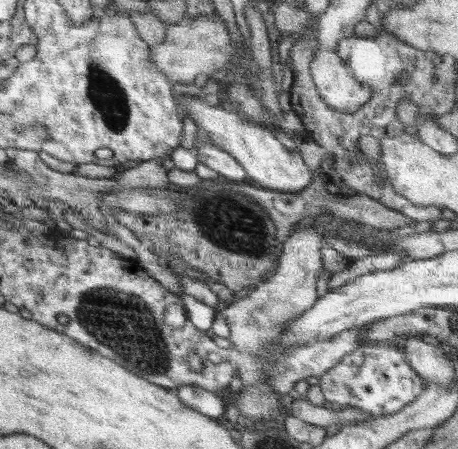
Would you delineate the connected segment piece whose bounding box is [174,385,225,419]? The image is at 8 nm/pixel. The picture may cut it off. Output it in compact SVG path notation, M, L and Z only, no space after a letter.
M182 385L174 388L178 397L190 408L197 409L198 412L205 413L206 416L224 418L225 408L222 398L217 392L204 390L200 386Z

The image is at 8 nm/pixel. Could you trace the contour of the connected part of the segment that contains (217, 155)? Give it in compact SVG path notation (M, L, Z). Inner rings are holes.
M210 141L200 143L195 148L197 162L215 170L231 180L249 180L240 163L228 152L218 148Z

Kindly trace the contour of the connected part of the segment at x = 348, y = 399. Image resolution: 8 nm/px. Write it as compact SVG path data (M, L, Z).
M397 340L362 344L346 355L336 367L318 377L323 397L333 407L354 407L369 412L372 417L392 415L408 406L418 396L418 374Z

